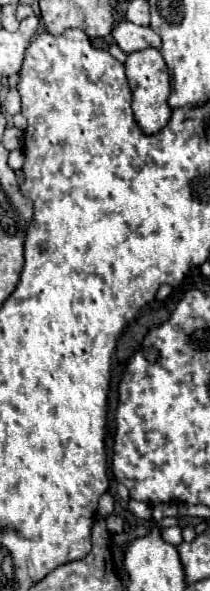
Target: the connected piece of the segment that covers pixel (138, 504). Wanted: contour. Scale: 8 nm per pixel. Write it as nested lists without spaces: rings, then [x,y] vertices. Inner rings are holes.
[[[130,499],[128,510],[140,520],[148,521],[152,518],[151,508],[145,502]]]

